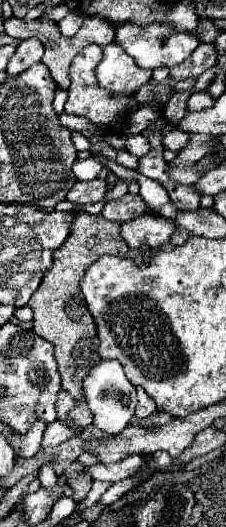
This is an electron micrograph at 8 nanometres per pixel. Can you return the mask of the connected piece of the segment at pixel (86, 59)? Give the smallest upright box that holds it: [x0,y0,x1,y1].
[65,45,131,133]

